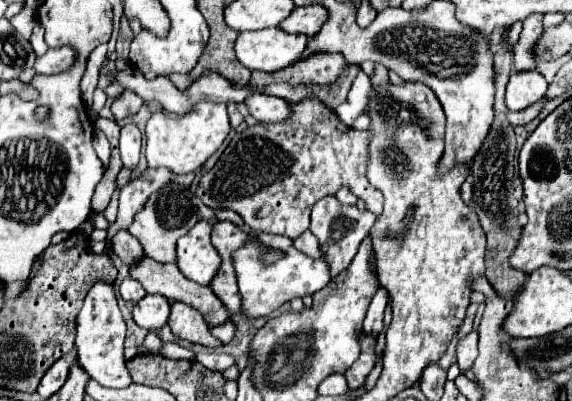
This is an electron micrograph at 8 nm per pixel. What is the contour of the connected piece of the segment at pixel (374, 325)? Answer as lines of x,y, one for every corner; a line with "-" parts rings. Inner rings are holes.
380,287
372,298
363,322
365,334
376,337
383,329
384,312
389,300
388,291

